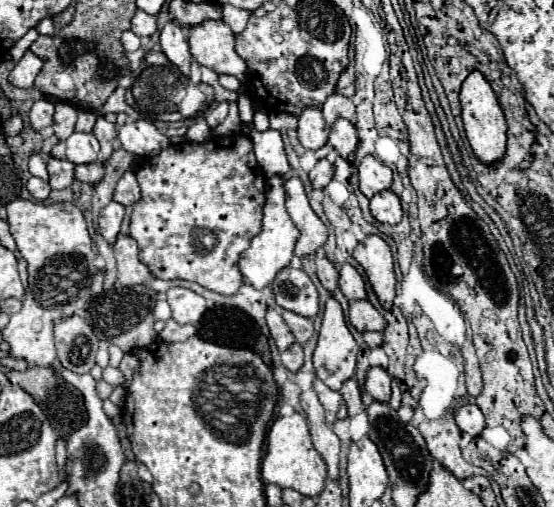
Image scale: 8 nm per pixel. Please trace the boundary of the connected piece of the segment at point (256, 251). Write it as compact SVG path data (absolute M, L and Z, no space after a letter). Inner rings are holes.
M272 175L266 179L266 203L264 203L262 231L250 241L250 247L240 255L240 261L238 261L238 267L240 267L240 273L244 275L244 281L256 289L268 287L274 281L276 273L290 263L298 235L300 233L296 229L296 225L292 223L292 219L288 217L286 207L284 207L284 177Z

